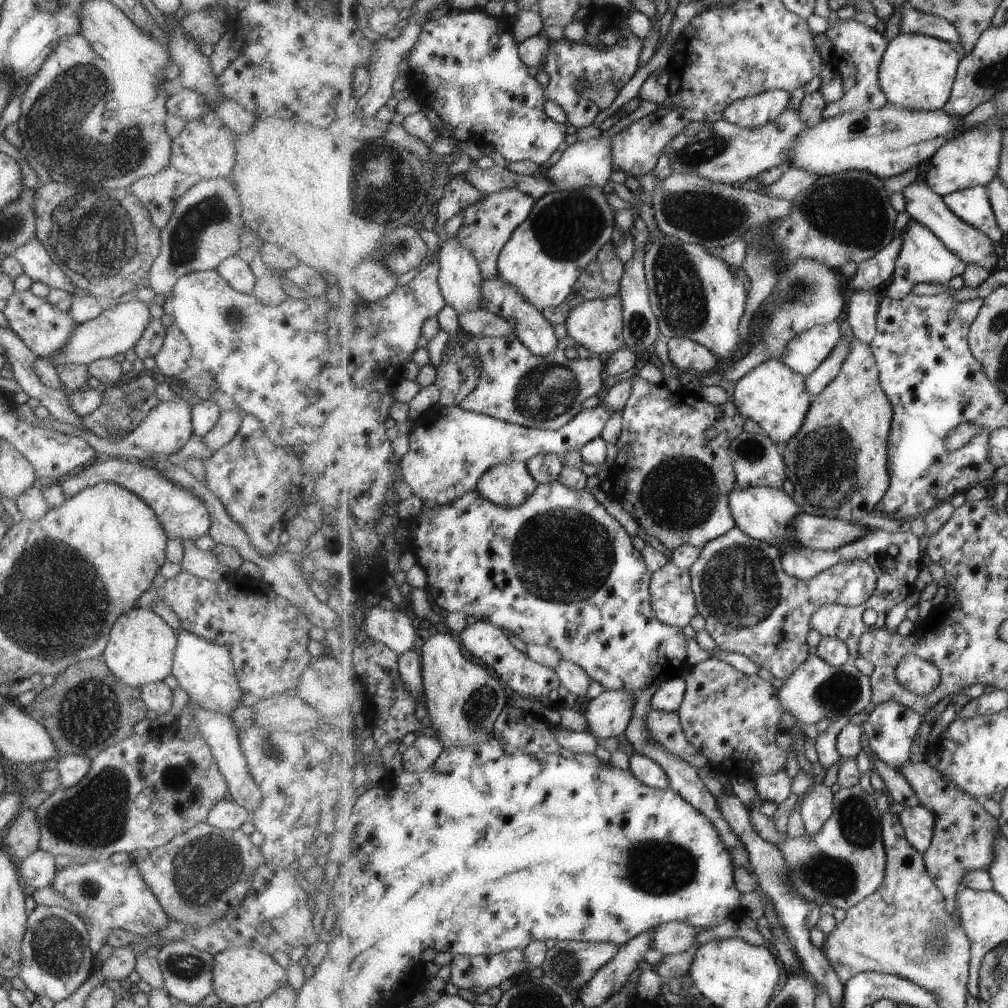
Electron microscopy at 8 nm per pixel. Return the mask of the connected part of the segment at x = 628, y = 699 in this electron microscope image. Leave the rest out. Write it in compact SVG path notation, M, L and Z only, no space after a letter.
M628 686L622 690L605 690L590 701L585 714L592 734L600 739L615 736L623 740L634 718L636 704L638 704L638 694Z

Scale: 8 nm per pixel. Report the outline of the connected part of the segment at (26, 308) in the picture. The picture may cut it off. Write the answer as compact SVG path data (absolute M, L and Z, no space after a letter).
M31 290L15 291L10 298L7 298L7 305L3 311L8 326L22 339L37 357L43 359L52 358L64 350L70 336L76 330L76 324L68 311L62 312L56 306L52 306L47 298L34 296Z

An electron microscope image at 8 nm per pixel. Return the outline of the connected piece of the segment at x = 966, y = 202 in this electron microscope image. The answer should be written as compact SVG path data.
M986 185L949 194L945 196L945 202L960 218L963 218L968 224L983 230L993 241L1000 245L1006 232L1002 230L998 222L990 190L986 188Z

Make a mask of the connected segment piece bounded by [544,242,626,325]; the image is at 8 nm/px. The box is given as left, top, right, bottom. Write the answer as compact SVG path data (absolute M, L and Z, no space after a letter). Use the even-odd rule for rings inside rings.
M610 242L582 274L568 300L558 308L546 309L544 316L552 324L567 324L574 308L578 308L580 304L586 304L588 300L610 298L621 294L625 272L625 264L618 258L615 244Z

